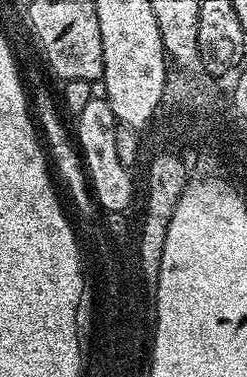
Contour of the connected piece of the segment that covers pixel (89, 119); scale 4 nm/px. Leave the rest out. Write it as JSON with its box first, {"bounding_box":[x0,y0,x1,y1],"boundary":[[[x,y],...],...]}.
{"bounding_box":[76,98,134,213],"boundary":[[[92,98],[85,113],[77,117],[76,122],[82,125],[78,130],[76,148],[84,165],[93,199],[107,213],[111,213],[114,208],[122,208],[123,204],[126,204],[127,197],[130,197],[130,181],[134,176],[131,169],[124,167],[119,155],[116,154],[115,139],[119,122],[112,114],[112,106],[105,98]]]}

